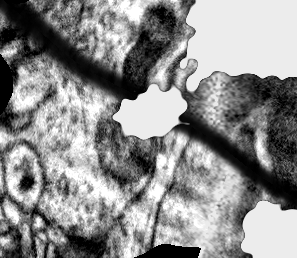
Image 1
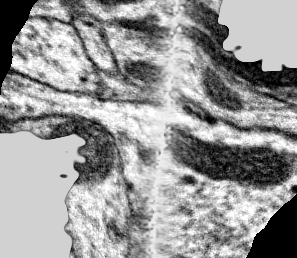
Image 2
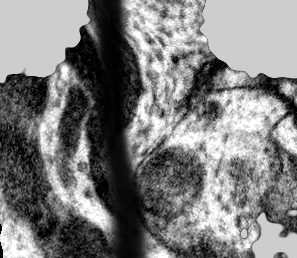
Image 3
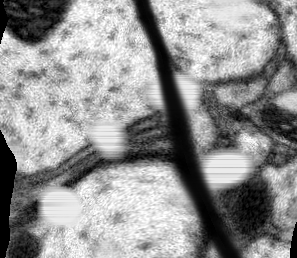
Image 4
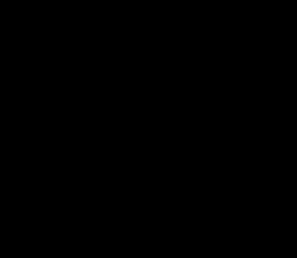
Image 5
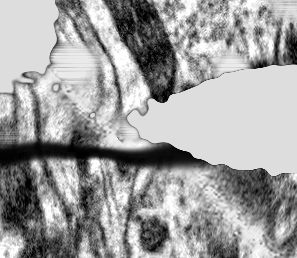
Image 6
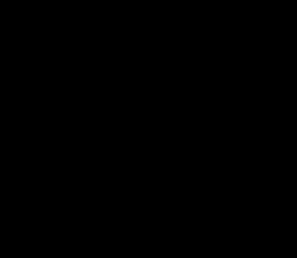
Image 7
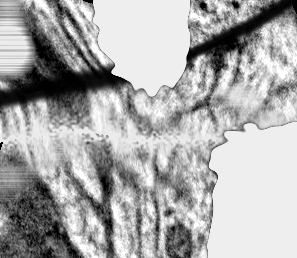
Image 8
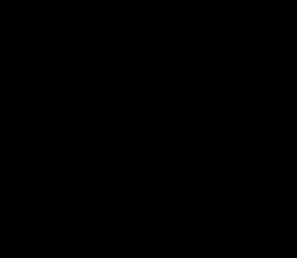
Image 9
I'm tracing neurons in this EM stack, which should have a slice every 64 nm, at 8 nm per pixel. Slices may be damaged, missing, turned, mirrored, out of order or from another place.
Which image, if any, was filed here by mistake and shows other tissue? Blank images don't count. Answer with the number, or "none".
4

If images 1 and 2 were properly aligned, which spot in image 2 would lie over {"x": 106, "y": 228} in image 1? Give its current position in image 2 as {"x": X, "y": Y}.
{"x": 4, "y": 114}

